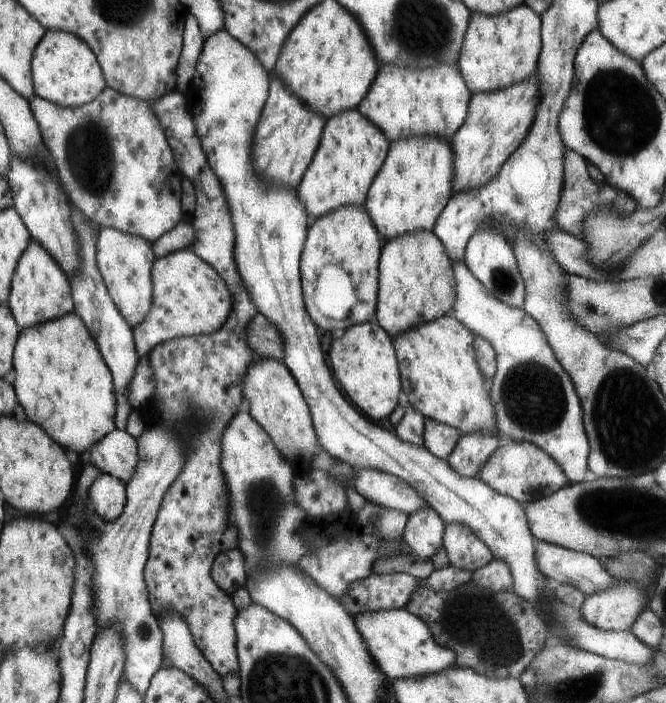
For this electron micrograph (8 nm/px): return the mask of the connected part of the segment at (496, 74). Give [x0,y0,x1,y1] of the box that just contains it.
[457,4,541,94]

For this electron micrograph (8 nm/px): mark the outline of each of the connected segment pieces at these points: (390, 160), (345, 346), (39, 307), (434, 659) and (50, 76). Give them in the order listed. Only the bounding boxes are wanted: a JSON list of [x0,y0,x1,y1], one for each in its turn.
[[364,136,452,241],[328,322,401,423],[9,238,74,330],[355,610,457,679],[33,30,107,108]]

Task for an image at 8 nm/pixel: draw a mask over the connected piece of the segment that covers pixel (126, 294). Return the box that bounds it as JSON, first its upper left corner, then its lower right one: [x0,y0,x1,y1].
[96,227,155,330]

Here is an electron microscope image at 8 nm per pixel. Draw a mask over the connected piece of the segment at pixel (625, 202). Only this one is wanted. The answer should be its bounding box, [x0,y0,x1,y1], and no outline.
[554,150,639,236]

